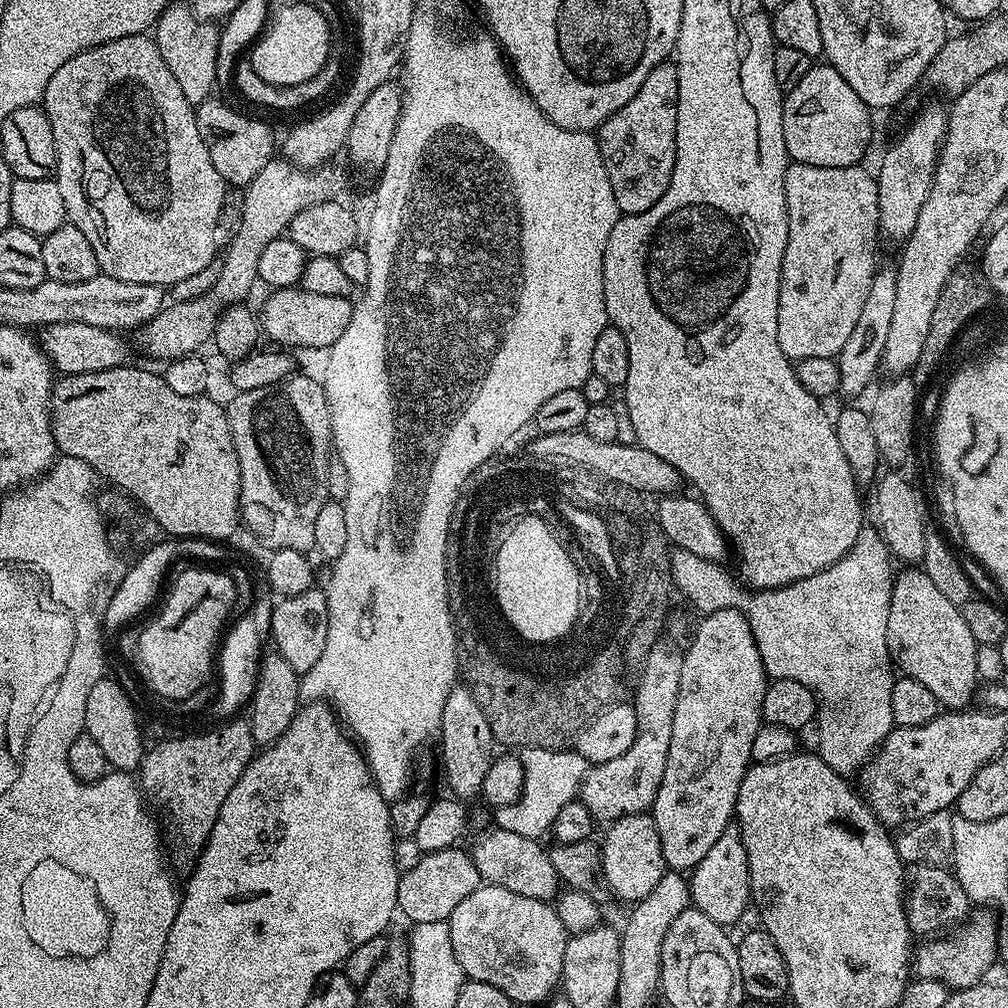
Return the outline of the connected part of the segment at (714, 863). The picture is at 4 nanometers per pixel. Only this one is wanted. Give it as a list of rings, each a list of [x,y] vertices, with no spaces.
[[[729,830],[710,846],[706,858],[698,862],[698,866],[690,872],[690,900],[695,908],[702,910],[706,918],[714,918],[714,922],[725,926],[733,926],[750,908],[750,889],[748,887],[748,863],[746,862],[746,846],[742,844],[739,831]]]

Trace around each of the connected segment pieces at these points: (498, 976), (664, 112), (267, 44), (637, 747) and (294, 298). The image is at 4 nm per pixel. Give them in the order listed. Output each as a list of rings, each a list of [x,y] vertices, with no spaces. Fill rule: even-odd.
[[[484,882],[474,894],[458,902],[446,927],[454,945],[454,958],[458,958],[458,966],[462,966],[468,980],[498,986],[516,1006],[540,1004],[545,999],[544,1004],[557,991],[570,934],[549,901],[526,898]]]
[[[675,63],[654,66],[642,82],[642,90],[622,106],[598,130],[602,162],[614,190],[614,202],[626,216],[642,214],[666,194],[676,157],[678,70]]]
[[[315,3],[288,4],[285,8],[277,7],[255,44],[250,49],[250,59],[254,74],[262,78],[262,82],[270,82],[274,86],[294,86],[314,78],[322,66],[326,66],[326,58],[334,50],[330,21],[317,10]]]
[[[672,653],[668,655],[668,660],[651,664],[647,675],[636,685],[636,737],[630,750],[626,750],[626,754],[618,754],[618,758],[610,758],[610,762],[591,765],[580,784],[578,798],[590,810],[593,821],[611,822],[635,812],[648,812],[652,807],[666,770],[666,754],[670,750],[670,730],[674,730],[674,706],[680,681],[676,672],[668,672],[668,668],[676,668],[676,664],[672,664]]]
[[[299,286],[295,288],[278,288],[271,293],[272,296],[264,304],[264,309],[259,309],[258,319],[263,335],[273,340],[273,345],[283,346],[288,350],[296,348],[331,348],[346,326],[350,326],[353,301],[347,296],[329,298],[326,294],[310,294]]]

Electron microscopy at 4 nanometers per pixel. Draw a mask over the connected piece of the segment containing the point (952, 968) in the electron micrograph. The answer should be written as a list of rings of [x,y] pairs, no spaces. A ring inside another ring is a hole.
[[[973,911],[968,919],[957,924],[947,934],[917,943],[910,965],[911,971],[922,980],[936,980],[949,990],[969,988],[981,983],[996,960],[1000,936],[996,933],[996,920],[988,912]]]

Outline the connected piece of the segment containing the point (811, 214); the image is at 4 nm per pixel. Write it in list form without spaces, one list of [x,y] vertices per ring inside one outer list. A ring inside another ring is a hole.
[[[789,163],[786,170],[786,178],[784,179],[786,186],[786,206],[788,207],[788,237],[786,238],[786,250],[782,258],[782,270],[780,271],[780,293],[778,294],[778,346],[782,346],[782,354],[786,354],[789,360],[799,362],[806,358],[835,358],[839,356],[842,346],[846,346],[846,338],[850,338],[850,334],[854,331],[854,326],[858,323],[858,318],[862,311],[862,306],[866,303],[866,294],[870,294],[870,286],[872,285],[872,277],[878,271],[878,263],[876,264],[876,240],[878,241],[878,233],[880,231],[880,211],[878,210],[878,186],[876,185],[876,176],[868,173],[864,166],[846,166],[845,168],[831,168],[830,166],[810,166],[809,164]]]

